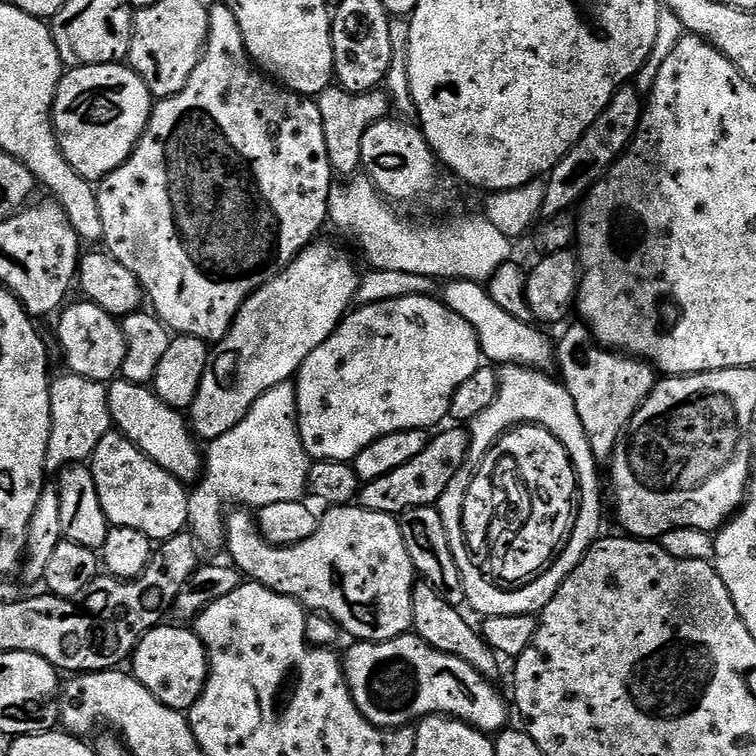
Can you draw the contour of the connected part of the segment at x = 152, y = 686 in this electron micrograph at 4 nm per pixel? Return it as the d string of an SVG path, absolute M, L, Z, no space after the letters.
M180 627L184 628L152 628L141 636L130 657L130 671L138 682L142 682L142 686L146 686L146 690L150 690L150 694L154 694L154 698L158 698L158 702L170 706L175 712L187 713L198 702L208 681L208 651L191 627Z

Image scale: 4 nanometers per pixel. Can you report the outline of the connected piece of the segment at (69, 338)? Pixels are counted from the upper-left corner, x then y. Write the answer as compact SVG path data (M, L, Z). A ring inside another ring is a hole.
M69 303L59 313L60 321L56 324L56 340L68 363L67 371L82 378L111 382L123 373L126 362L126 338L121 321L96 304L79 303Z

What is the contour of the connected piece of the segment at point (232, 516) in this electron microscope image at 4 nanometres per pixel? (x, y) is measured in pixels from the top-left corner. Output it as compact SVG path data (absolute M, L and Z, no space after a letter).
M332 506L325 512L328 513L319 517L314 534L310 534L306 542L278 548L262 538L251 511L229 511L226 516L226 552L232 555L231 563L251 583L294 598L305 609L326 616L341 633L349 632L357 641L389 640L405 635L412 627L412 585L417 583L418 577L410 562L406 542L402 542L399 519L390 512L375 512L359 506Z

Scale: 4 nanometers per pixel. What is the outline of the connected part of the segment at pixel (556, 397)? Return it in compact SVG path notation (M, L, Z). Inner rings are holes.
M508 366L499 373L500 392L496 395L496 400L478 414L478 418L472 420L468 426L469 444L467 458L464 459L463 466L454 474L450 486L442 494L438 501L442 526L446 526L446 538L450 538L450 550L454 558L463 561L466 555L464 549L464 536L462 526L461 500L464 500L464 487L472 480L485 458L491 453L494 445L507 430L521 424L539 424L544 427L547 435L551 439L562 442L569 454L570 462L577 476L577 489L583 497L583 511L580 511L580 521L576 526L575 533L568 543L567 551L561 555L555 567L551 568L532 588L524 588L524 592L512 592L512 596L504 596L504 592L496 592L496 588L487 588L483 582L472 584L476 572L472 568L465 567L462 575L465 581L464 599L467 607L472 607L480 615L480 618L489 616L501 616L502 614L522 614L531 616L543 612L544 607L554 598L558 586L568 577L578 566L592 543L601 535L600 532L600 476L596 473L598 462L590 450L590 442L586 438L586 430L582 430L582 418L578 418L578 409L574 406L574 398L564 389L563 383L554 381L543 371L534 368L521 368L519 366Z

